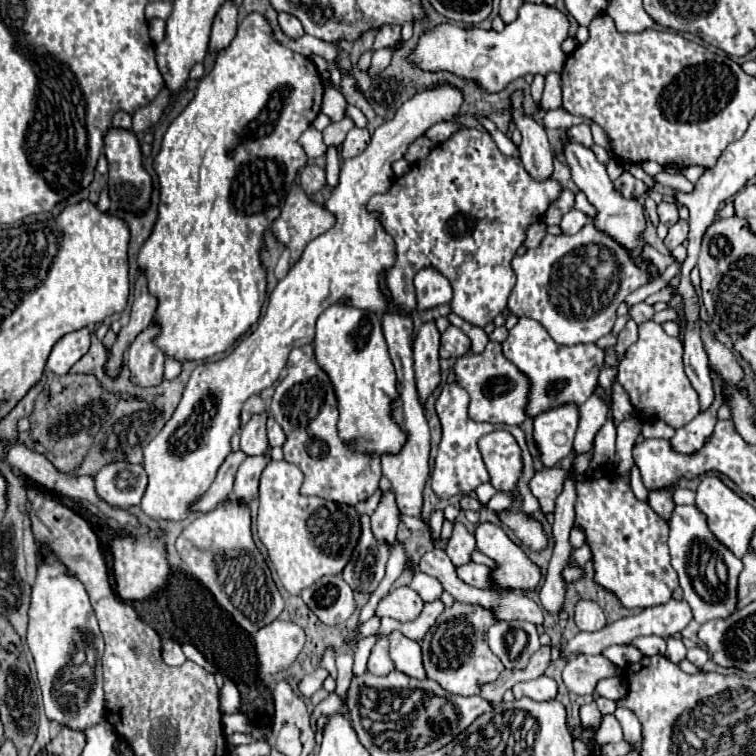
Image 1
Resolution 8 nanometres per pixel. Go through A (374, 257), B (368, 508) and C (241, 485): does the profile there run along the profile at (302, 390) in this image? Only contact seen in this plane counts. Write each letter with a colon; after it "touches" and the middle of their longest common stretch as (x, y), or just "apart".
A: touches (288, 357)
B: touches (367, 498)
C: apart

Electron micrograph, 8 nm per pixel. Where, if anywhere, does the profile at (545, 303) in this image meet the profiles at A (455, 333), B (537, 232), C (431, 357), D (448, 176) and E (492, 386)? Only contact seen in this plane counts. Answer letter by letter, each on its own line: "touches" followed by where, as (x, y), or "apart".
A: apart
B: touches (540, 243)
C: apart
D: touches (515, 279)
E: apart

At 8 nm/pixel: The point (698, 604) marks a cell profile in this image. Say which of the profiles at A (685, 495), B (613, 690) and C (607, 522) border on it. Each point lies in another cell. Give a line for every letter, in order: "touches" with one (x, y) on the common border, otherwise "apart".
A: touches (684, 504)
B: apart
C: touches (669, 555)

